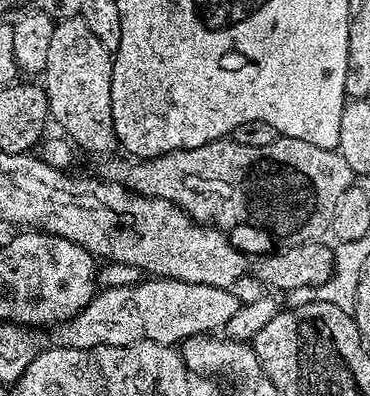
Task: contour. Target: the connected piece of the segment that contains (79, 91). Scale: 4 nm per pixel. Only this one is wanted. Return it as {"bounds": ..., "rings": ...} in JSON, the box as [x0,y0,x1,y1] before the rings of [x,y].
{"bounds":[41,17,117,153],"rings":[[[64,17],[56,24],[50,40],[48,63],[41,74],[41,84],[47,90],[50,116],[54,120],[56,117],[64,129],[62,132],[87,153],[111,153],[117,149],[111,94],[112,60],[112,50],[106,49],[97,40],[97,35],[85,27],[82,17]]]}

